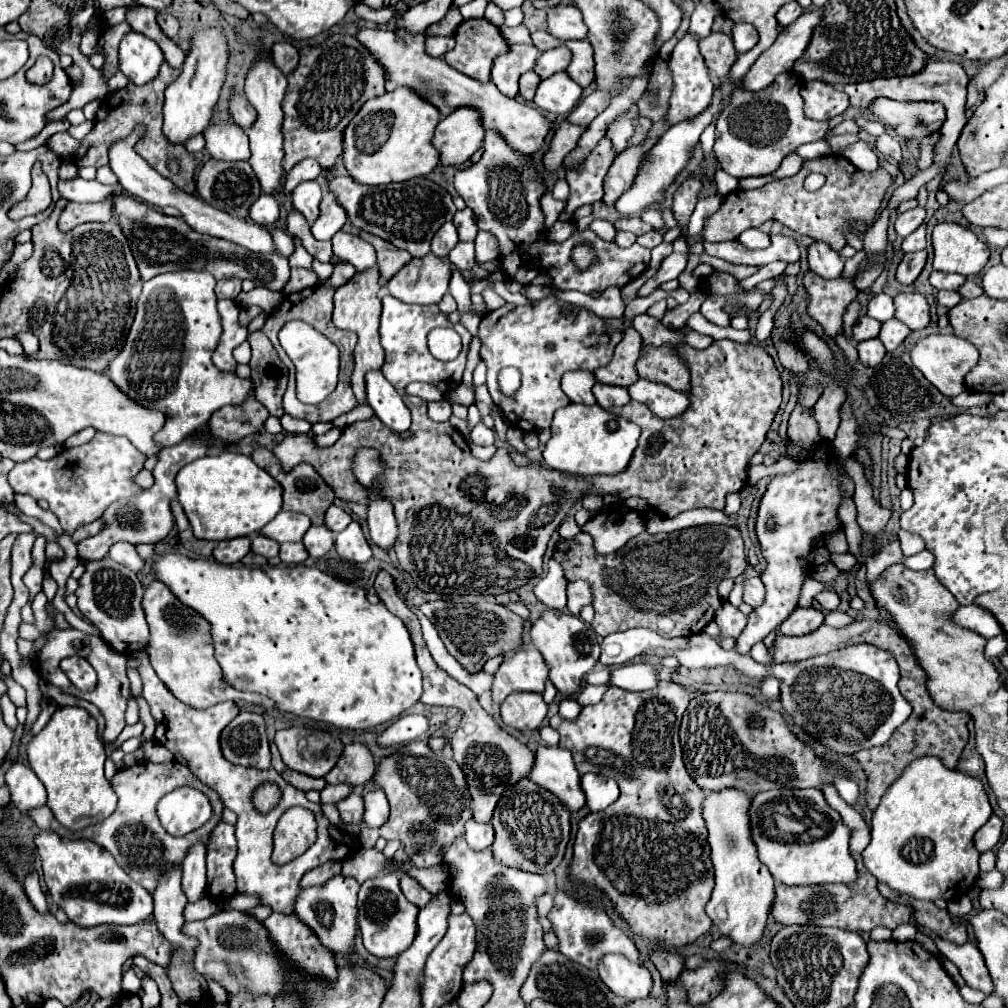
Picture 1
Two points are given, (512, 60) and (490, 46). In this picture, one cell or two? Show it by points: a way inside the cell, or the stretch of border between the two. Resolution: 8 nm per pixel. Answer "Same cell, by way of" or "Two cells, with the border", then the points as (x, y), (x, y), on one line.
Two cells, with the border (491, 81), (491, 69), (493, 66), (493, 61), (500, 54), (503, 54), (505, 51), (507, 51), (509, 46)

